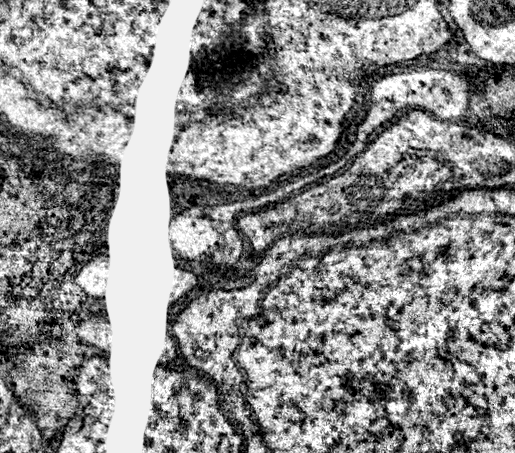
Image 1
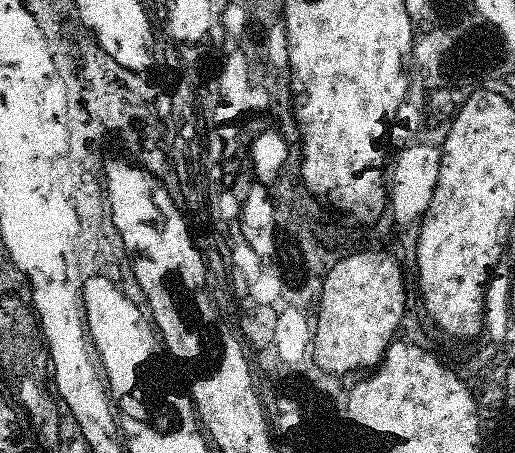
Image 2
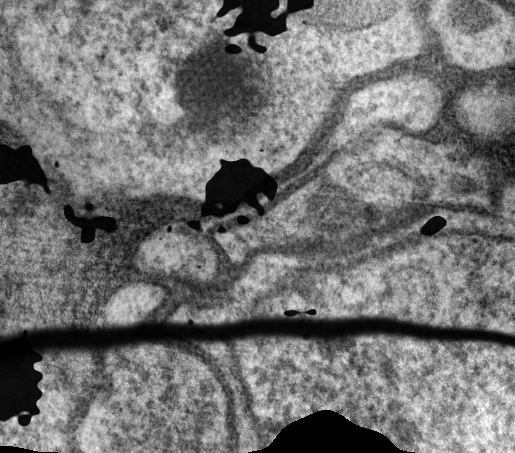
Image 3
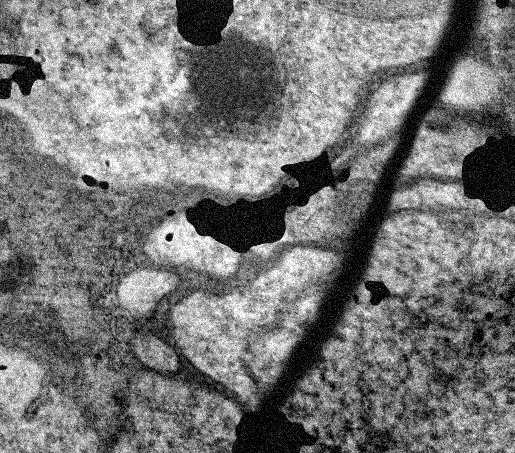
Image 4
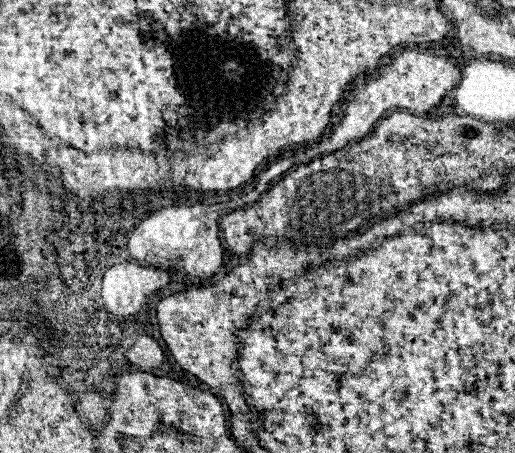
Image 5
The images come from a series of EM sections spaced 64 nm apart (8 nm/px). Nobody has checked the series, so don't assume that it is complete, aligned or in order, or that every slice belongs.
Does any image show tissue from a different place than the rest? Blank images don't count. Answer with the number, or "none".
2

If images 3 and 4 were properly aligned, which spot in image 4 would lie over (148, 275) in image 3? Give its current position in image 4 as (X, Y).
(161, 262)

